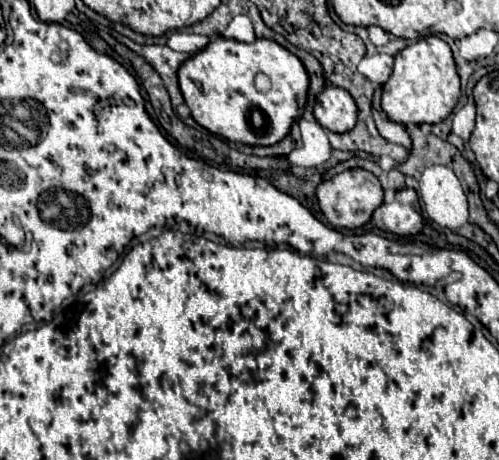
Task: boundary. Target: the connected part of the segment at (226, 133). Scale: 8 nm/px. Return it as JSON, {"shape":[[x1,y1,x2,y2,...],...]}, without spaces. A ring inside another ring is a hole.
{"shape":[[219,36,203,52,183,62,179,68,179,86,191,116,209,132,247,146,273,146,301,118,307,106,309,76,303,62,275,40,261,38,247,44],[259,72,267,74,273,82,265,94,257,92,253,84]]}

